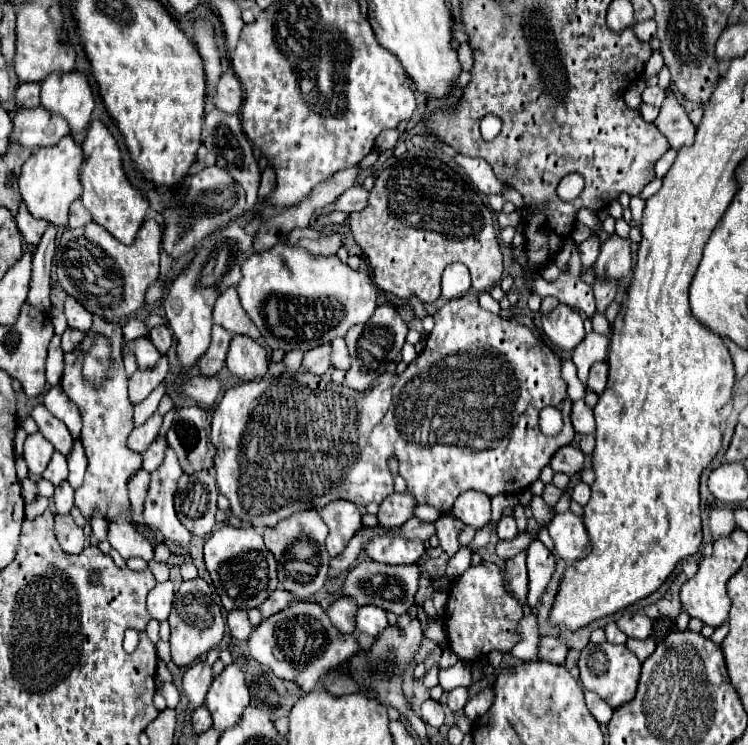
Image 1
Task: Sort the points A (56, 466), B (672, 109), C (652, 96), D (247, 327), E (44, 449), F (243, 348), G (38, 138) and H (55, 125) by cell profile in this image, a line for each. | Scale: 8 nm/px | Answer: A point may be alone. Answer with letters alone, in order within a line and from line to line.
A
B
C
D
E
F
G H

